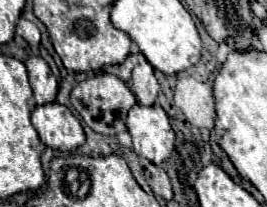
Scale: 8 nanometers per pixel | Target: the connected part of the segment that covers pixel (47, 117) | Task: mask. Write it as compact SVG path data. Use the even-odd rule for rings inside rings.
M61 103L37 105L31 113L31 123L41 141L59 151L73 151L85 143L85 131L69 107Z

